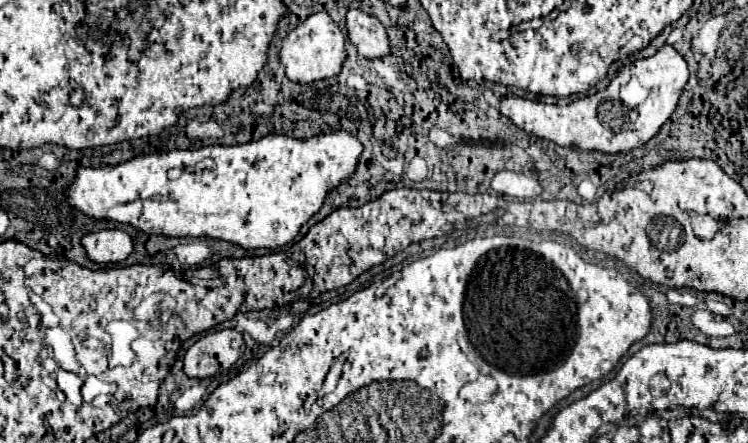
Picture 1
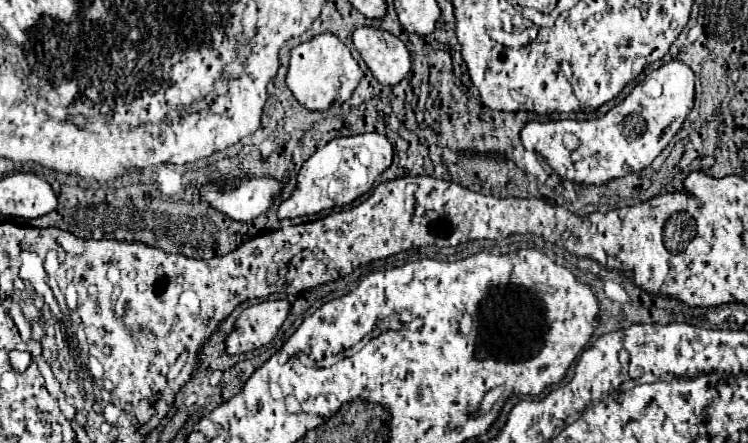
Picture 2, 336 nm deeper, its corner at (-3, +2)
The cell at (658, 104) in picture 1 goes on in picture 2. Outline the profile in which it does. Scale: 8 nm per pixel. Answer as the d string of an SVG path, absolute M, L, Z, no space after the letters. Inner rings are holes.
M674 59L660 69L656 69L656 79L662 83L664 91L658 99L648 99L640 85L614 109L610 109L604 117L592 121L570 121L558 119L550 123L530 121L522 129L522 143L526 151L534 151L544 157L544 161L552 167L554 173L584 185L606 185L610 179L618 179L626 175L624 165L628 165L629 172L640 173L648 167L660 151L670 143L670 139L680 131L684 119L688 117L694 105L694 73L692 69ZM566 133L574 133L580 139L580 161L572 159L572 153L562 145L562 137Z

